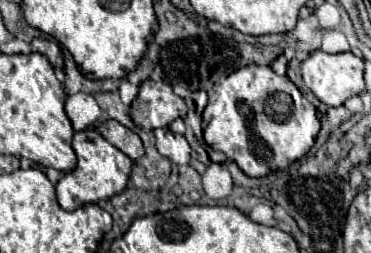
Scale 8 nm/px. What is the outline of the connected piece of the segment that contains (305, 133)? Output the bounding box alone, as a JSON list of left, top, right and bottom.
[202,55,320,178]

